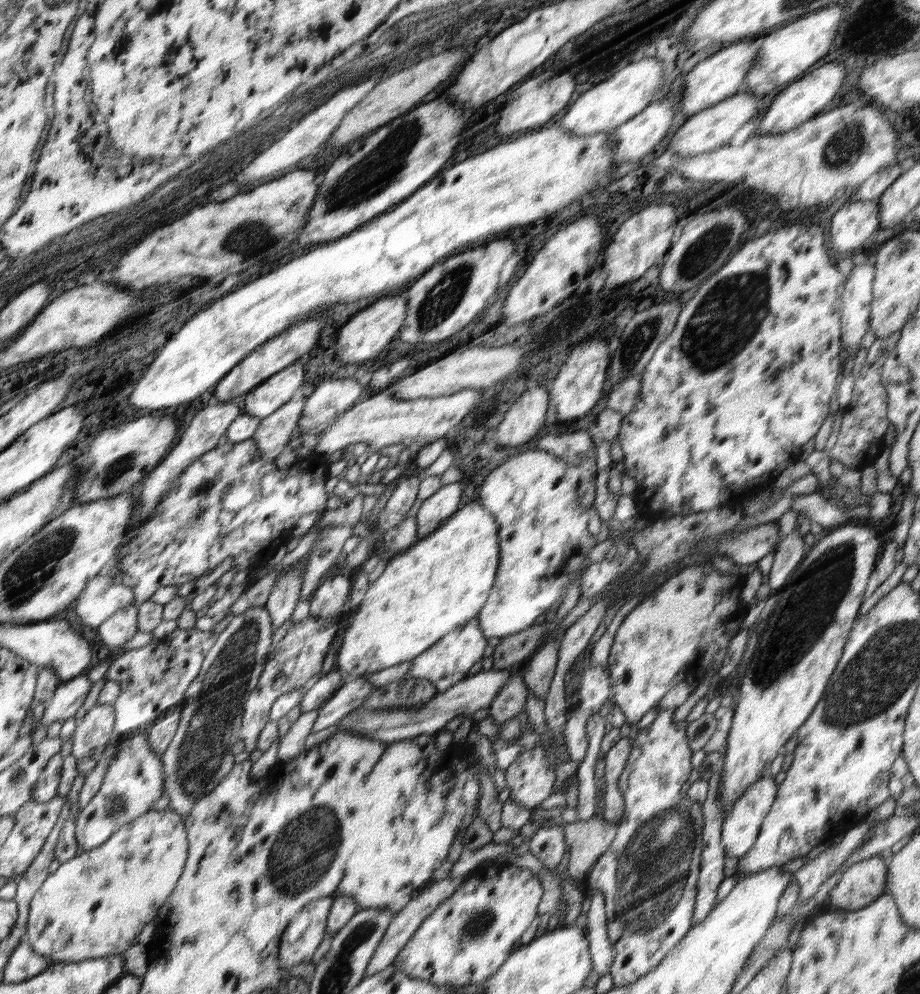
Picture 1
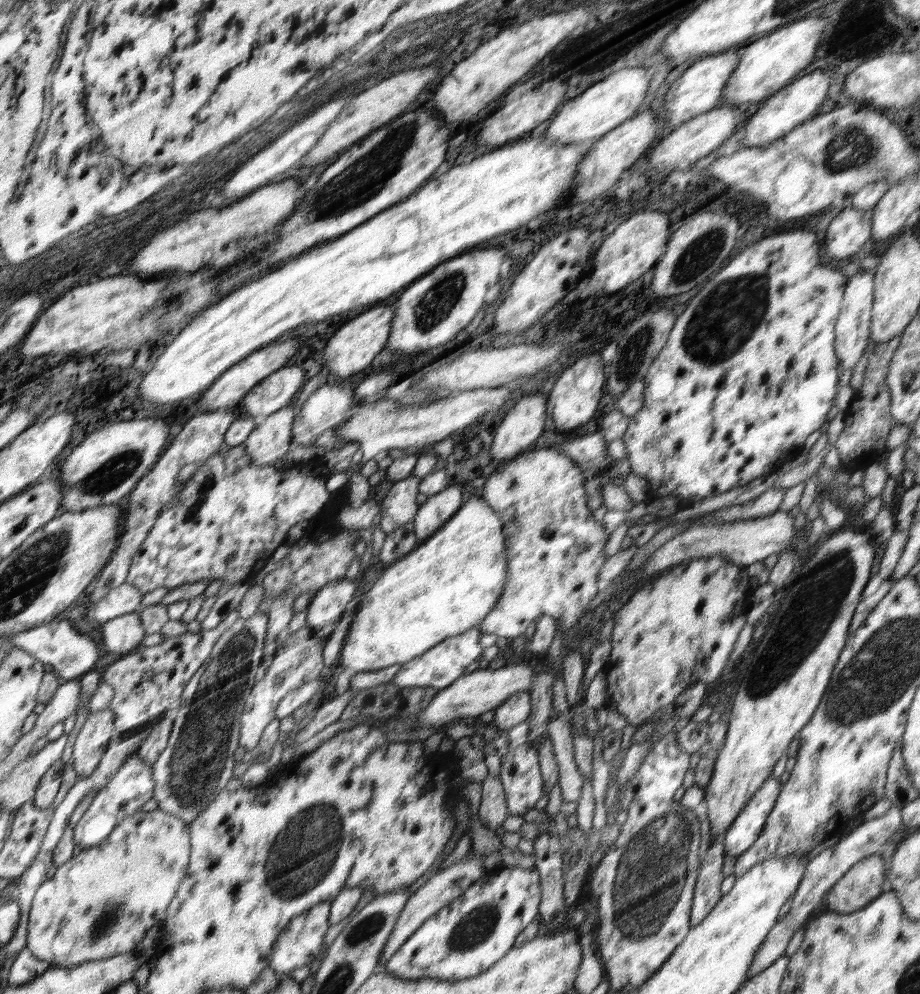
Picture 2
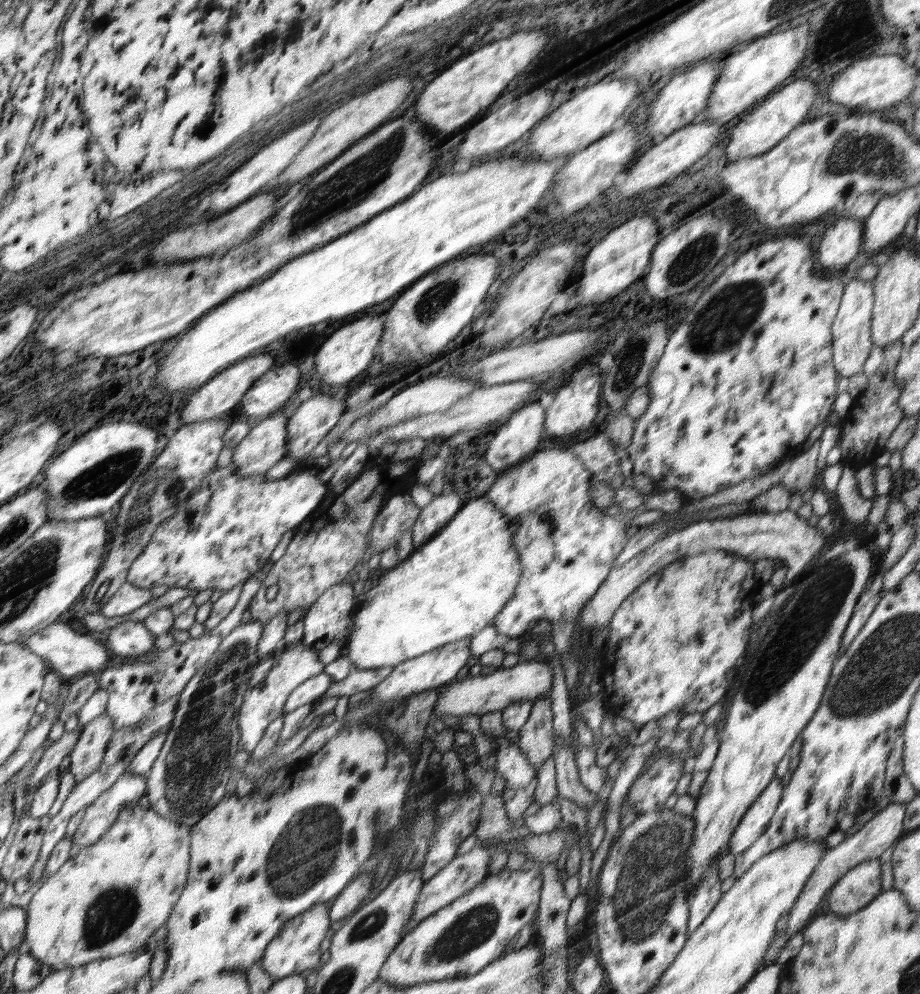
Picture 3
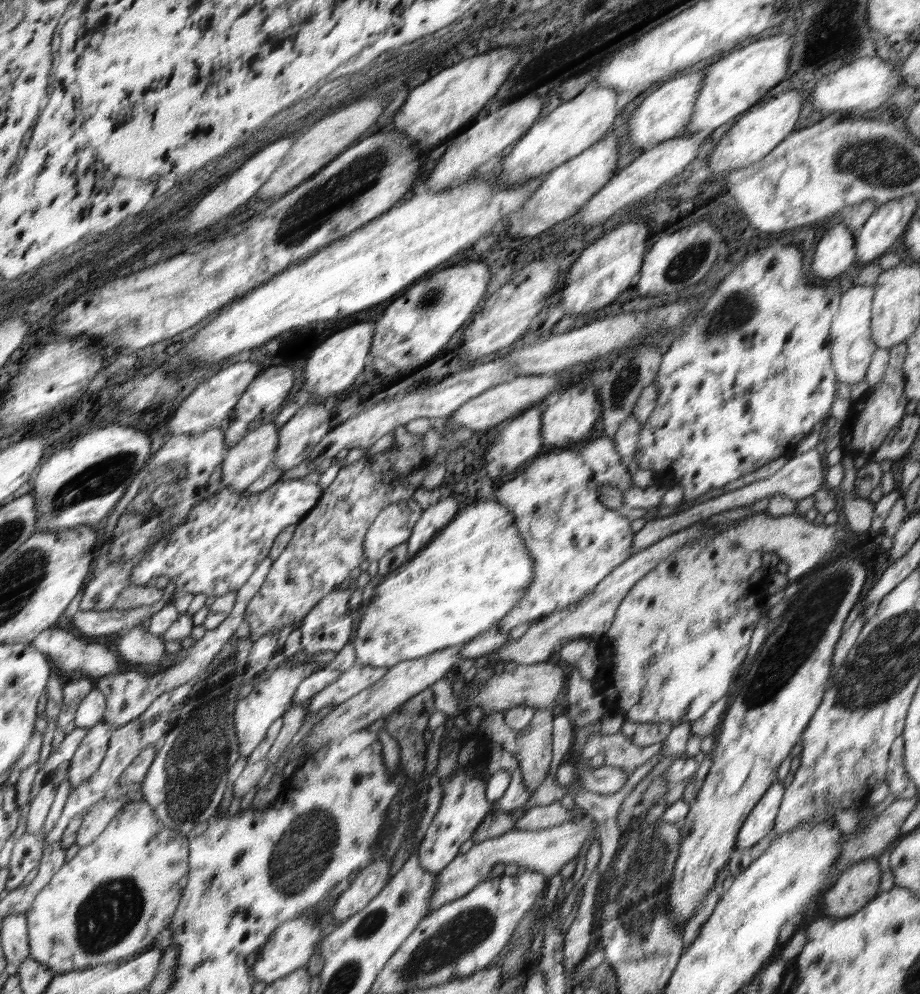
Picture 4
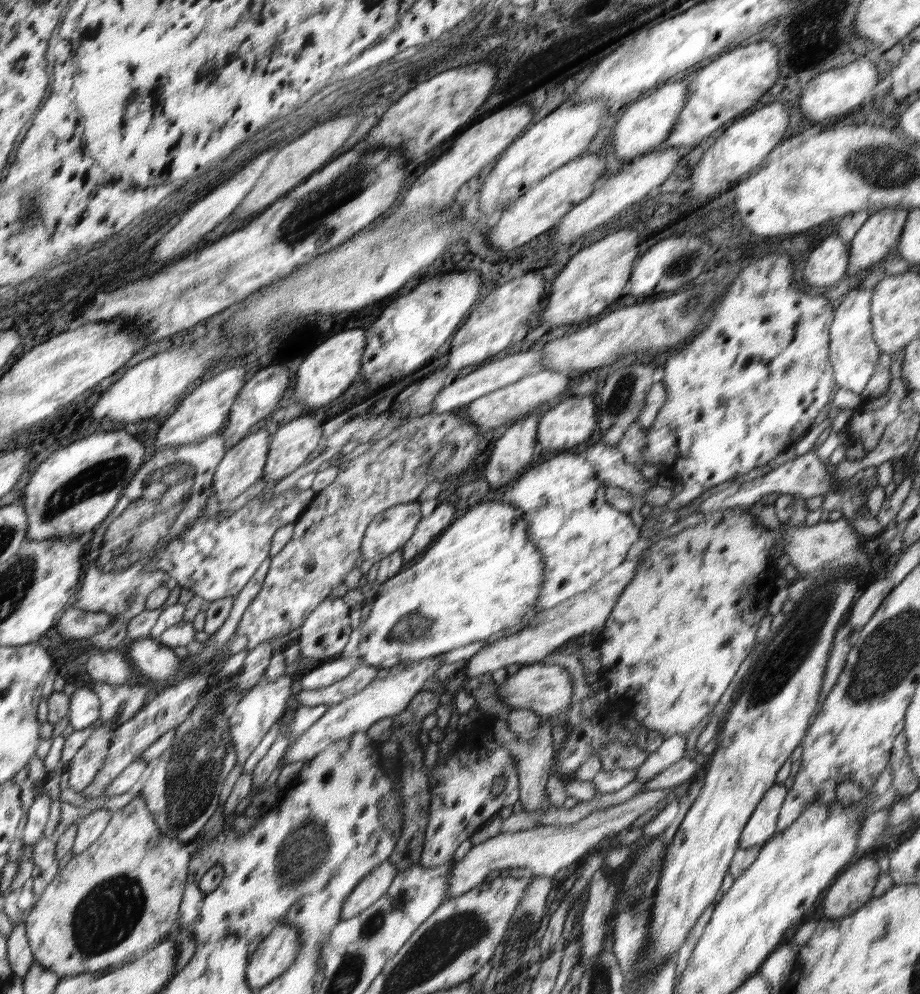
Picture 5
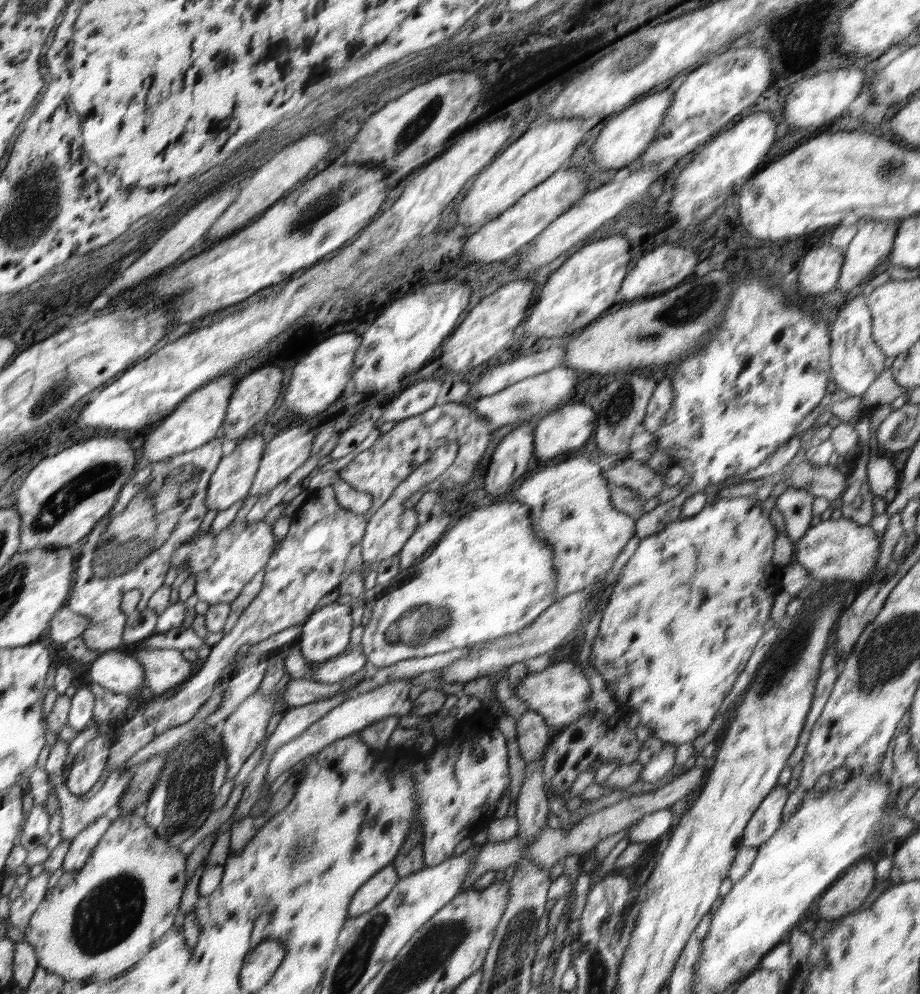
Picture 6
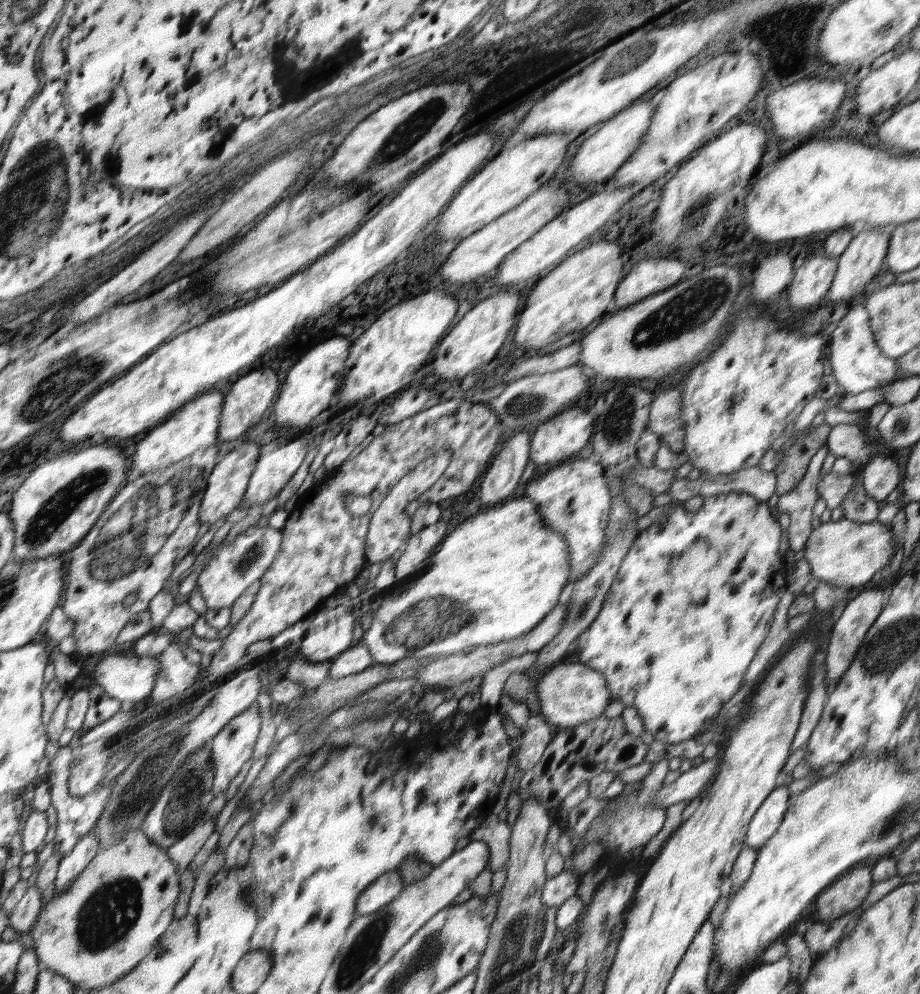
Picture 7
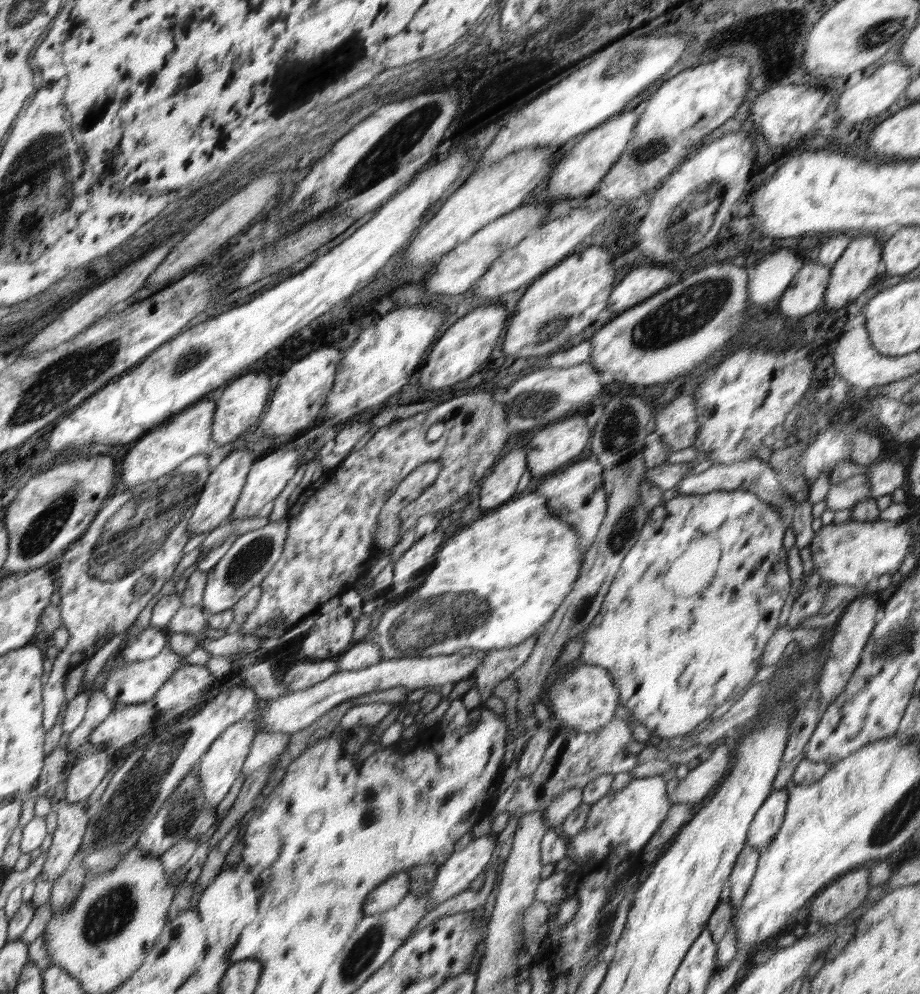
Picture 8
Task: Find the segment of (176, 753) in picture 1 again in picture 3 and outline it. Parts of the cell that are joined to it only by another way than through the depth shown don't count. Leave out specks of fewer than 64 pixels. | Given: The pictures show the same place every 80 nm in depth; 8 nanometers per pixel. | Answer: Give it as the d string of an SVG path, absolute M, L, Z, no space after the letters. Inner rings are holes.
M250 621L241 623L226 636L214 655L198 673L188 681L184 690L179 694L177 712L172 721L166 741L150 770L144 775L147 778L147 793L150 808L158 811L164 818L179 822L184 826L194 826L198 821L215 808L224 796L224 788L230 778L230 770L234 766L236 746L238 746L239 710L242 698L247 694L250 670L256 666L256 646L259 646L260 634L264 623Z

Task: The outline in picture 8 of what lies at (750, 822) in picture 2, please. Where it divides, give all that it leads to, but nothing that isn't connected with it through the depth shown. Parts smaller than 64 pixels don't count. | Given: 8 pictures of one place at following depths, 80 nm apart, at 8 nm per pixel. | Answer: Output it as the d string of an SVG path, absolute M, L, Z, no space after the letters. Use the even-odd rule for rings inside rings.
M786 788L771 792L750 823L745 844L765 850L783 823L789 794Z

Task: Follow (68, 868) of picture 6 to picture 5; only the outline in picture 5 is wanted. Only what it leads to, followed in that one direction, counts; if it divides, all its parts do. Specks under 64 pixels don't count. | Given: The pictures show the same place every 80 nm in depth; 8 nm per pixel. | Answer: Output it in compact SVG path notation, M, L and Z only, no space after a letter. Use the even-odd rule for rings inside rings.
M106 807L96 809L82 818L77 824L77 833L73 847L71 848L73 857L83 854L85 850L99 840L103 830L107 828L111 820L110 812Z

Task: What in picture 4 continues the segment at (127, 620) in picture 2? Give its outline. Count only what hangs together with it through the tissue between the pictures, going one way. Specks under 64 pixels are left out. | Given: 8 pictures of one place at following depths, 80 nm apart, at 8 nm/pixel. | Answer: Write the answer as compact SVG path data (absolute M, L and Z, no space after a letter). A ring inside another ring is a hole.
M144 626L122 631L117 640L120 656L134 665L155 666L162 669L166 649L160 637L148 633Z

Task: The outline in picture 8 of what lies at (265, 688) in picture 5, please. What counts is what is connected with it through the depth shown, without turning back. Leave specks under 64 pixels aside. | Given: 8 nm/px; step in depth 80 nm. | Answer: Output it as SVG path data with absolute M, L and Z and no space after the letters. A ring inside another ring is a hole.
M248 713L242 720L235 722L225 733L221 733L211 748L202 756L202 760L198 762L199 778L202 779L200 784L205 799L207 799L208 808L219 805L228 794L234 781L241 775L244 761L252 748L257 731L258 726L255 724L255 718L252 713Z

